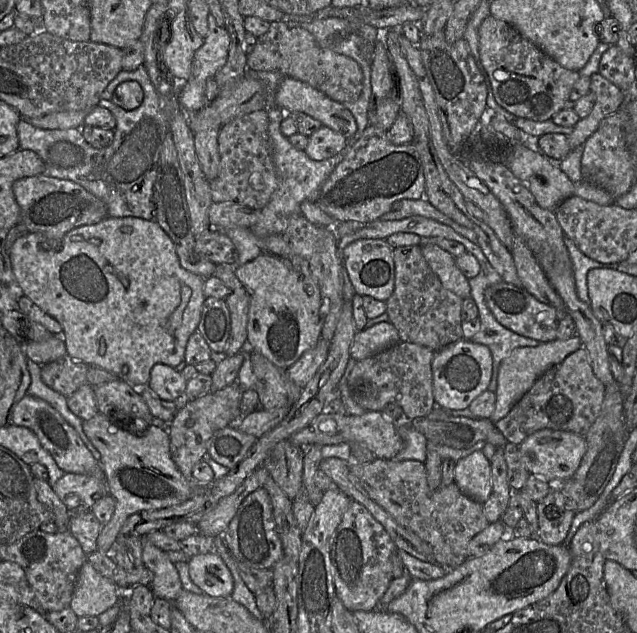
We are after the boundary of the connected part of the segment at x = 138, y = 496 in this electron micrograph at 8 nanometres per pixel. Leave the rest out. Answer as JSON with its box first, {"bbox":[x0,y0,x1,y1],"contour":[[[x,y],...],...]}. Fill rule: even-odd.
{"bbox":[83,413,198,556],"contour":[[[102,413],[83,421],[83,431],[101,455],[108,494],[115,499],[111,519],[102,526],[97,538],[97,550],[108,556],[126,519],[142,510],[161,509],[180,504],[198,493],[198,483],[187,480],[171,456],[170,437],[166,427],[157,422],[148,424],[141,433],[120,427],[114,419]]]}

